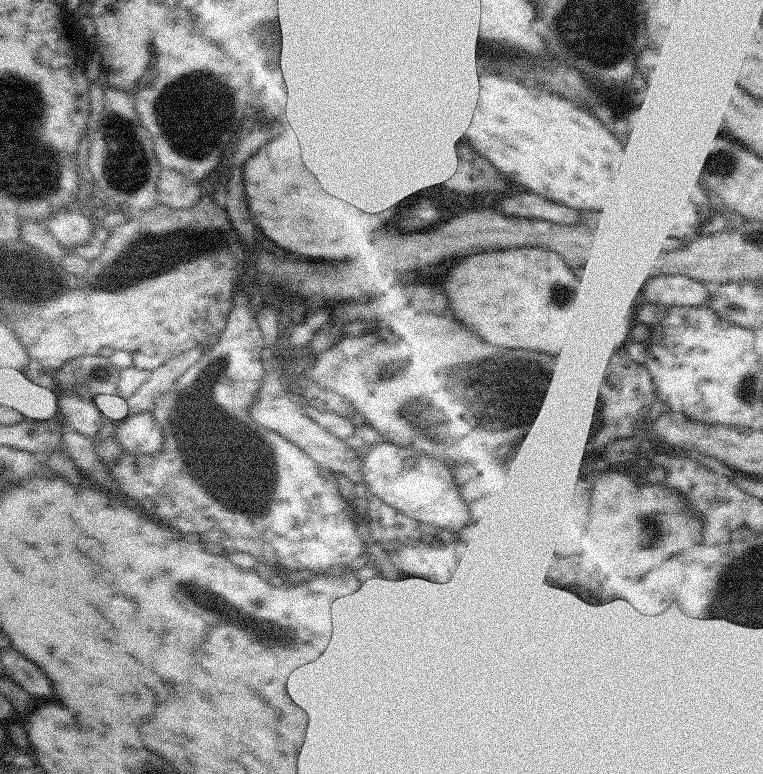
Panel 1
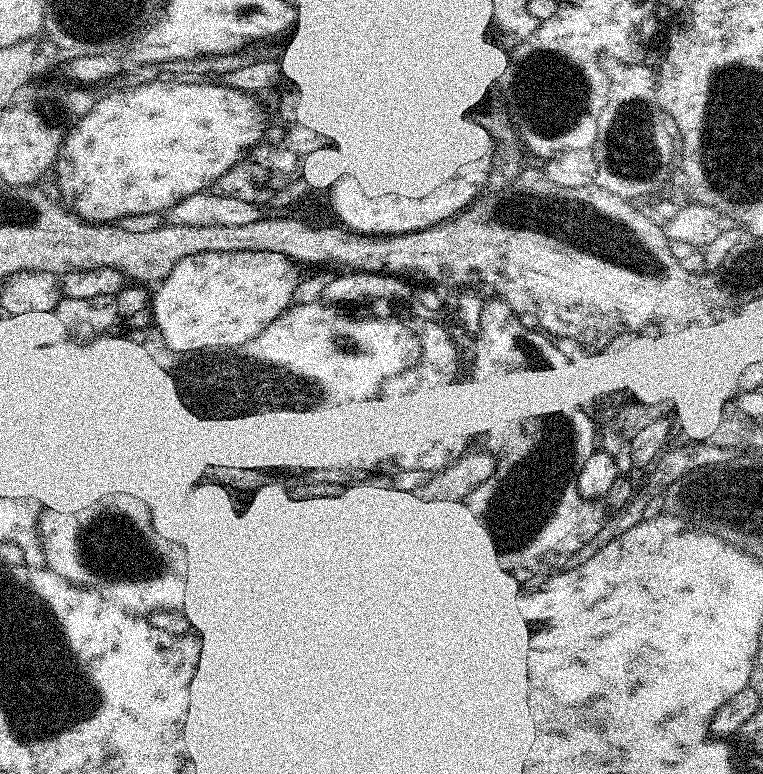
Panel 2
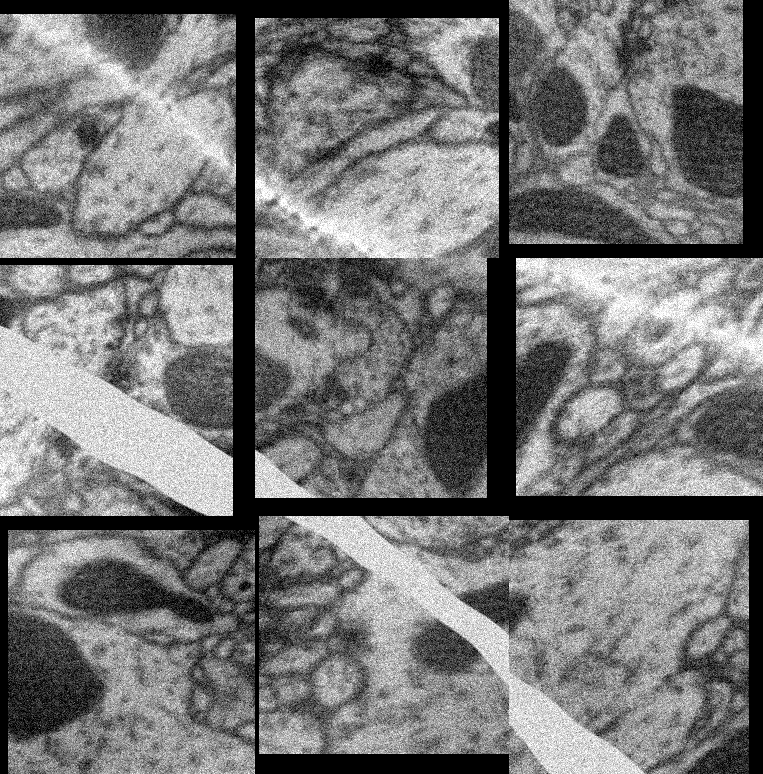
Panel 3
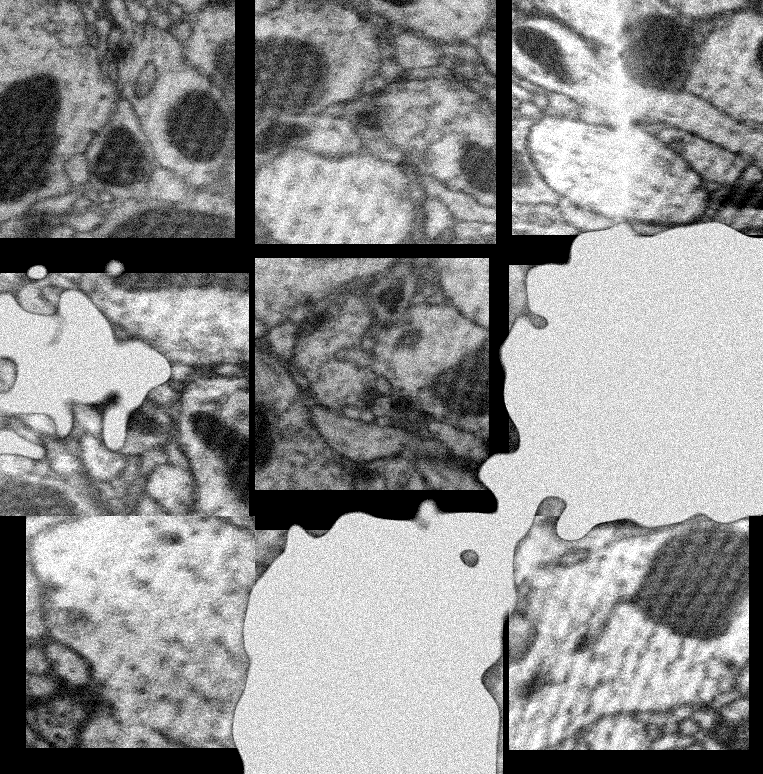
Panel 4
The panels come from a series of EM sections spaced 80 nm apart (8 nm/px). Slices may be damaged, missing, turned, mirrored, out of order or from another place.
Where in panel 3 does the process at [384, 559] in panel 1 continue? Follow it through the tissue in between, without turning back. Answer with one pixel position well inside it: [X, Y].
[326, 593]

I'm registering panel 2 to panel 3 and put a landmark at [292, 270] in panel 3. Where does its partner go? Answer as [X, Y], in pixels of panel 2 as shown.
[329, 289]

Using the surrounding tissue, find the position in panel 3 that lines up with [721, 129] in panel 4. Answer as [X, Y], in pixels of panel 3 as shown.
[49, 116]

